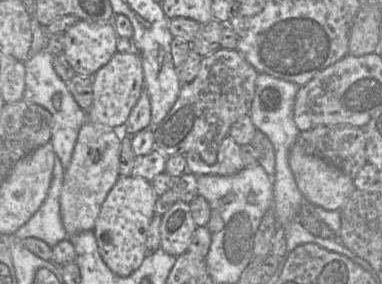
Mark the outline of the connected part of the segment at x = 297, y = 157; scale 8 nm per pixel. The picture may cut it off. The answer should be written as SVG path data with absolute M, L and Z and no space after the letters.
M298 144L291 147L288 161L302 195L315 206L339 211L356 190L353 180L344 172L306 154Z

